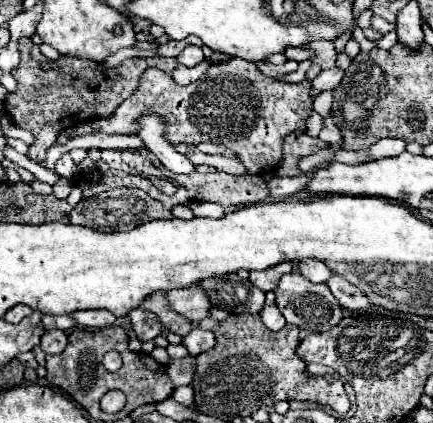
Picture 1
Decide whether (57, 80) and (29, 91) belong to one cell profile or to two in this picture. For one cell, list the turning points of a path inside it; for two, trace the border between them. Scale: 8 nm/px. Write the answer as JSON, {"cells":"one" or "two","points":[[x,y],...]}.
{"cells":"one","points":[[45,91]]}

